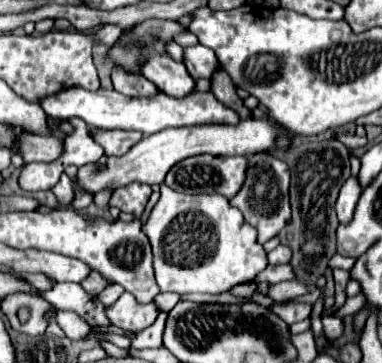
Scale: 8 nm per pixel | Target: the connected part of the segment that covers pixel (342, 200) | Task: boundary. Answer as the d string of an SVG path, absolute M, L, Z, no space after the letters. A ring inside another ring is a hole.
M348 178L344 182L344 186L340 188L340 196L338 196L338 202L336 202L336 212L338 212L340 224L348 224L352 220L360 192L362 192L362 188L358 186L356 178Z

